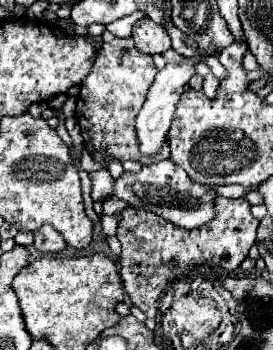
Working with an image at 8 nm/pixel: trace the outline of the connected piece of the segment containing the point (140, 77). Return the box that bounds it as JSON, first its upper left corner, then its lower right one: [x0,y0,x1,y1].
[76,38,170,168]

